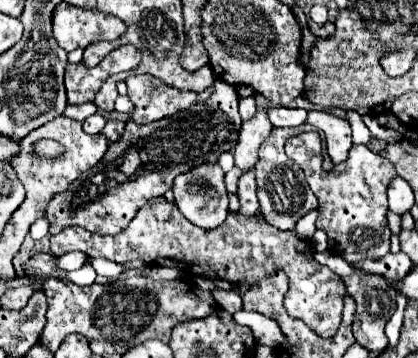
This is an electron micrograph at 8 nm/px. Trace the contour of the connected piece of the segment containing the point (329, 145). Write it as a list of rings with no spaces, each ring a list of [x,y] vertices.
[[[314,110],[314,112],[308,112],[306,122],[324,132],[326,152],[332,164],[340,164],[348,158],[348,150],[352,146],[352,130],[346,120],[336,118],[334,114],[328,114],[328,112]]]

